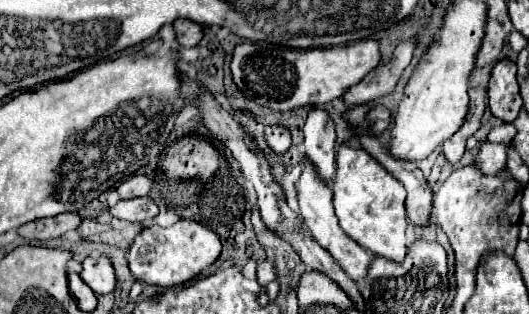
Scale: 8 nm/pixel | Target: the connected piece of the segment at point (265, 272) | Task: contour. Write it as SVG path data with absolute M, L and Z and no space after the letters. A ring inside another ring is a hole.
M265 260L265 262L261 262L261 264L257 266L257 280L259 280L261 284L269 284L269 282L275 280L275 278L277 278L277 270L275 270L275 264L273 264L273 262Z

